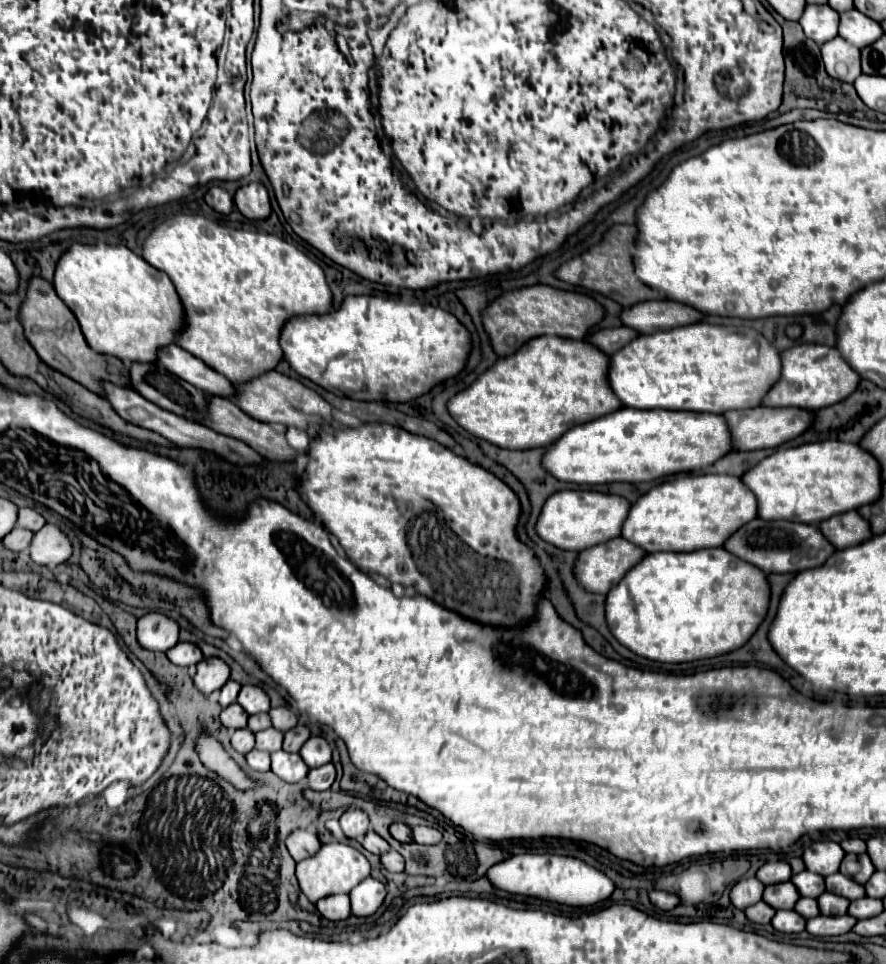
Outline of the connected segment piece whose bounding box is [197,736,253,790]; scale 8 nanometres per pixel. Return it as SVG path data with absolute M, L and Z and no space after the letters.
M201 736L197 740L197 750L199 750L201 762L207 768L215 770L219 776L227 778L235 788L247 790L253 786L253 782L239 770L235 760L223 750L223 746L213 736Z

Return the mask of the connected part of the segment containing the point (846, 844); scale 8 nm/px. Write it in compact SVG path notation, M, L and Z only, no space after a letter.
M847 838L847 840L843 840L841 842L841 846L845 848L845 852L847 854L861 854L861 852L865 852L867 850L867 846L865 846L865 842L863 840L859 840L859 838Z

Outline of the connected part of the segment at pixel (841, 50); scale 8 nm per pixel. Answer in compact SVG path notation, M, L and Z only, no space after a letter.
M833 38L821 46L823 64L829 76L841 82L853 82L861 74L859 50L843 38Z

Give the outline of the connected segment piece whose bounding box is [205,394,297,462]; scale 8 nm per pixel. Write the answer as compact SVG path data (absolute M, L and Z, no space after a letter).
M205 394L207 398L207 414L205 414L205 426L219 432L219 434L227 434L231 438L239 438L241 442L247 442L247 446L251 446L253 450L259 450L259 454L263 454L269 460L293 460L297 454L295 450L287 444L285 434L277 432L275 428L271 428L265 422L259 422L251 416L247 416L243 410L239 410L239 406L235 406L229 398L225 396L213 396L213 394Z

